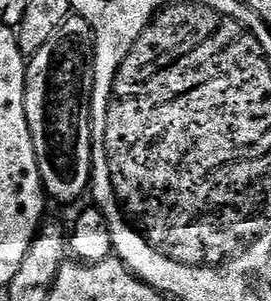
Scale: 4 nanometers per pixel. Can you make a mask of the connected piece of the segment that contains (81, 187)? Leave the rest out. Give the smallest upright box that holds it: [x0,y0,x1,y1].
[26,18,94,202]

